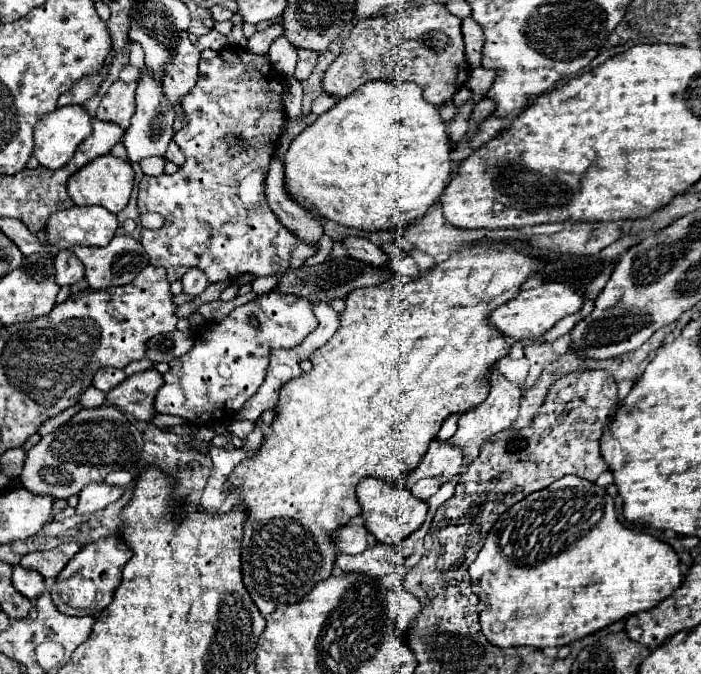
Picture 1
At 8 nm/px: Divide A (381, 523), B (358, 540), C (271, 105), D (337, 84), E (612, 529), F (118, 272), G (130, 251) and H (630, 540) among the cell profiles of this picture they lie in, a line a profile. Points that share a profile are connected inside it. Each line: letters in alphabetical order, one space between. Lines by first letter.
A
B
C
D
E H
F G

